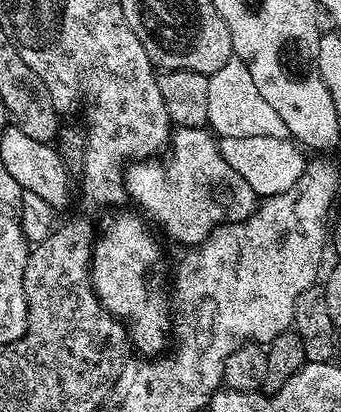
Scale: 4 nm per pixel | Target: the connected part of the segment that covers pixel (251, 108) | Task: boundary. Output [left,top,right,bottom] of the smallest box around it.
[208,56,289,139]

